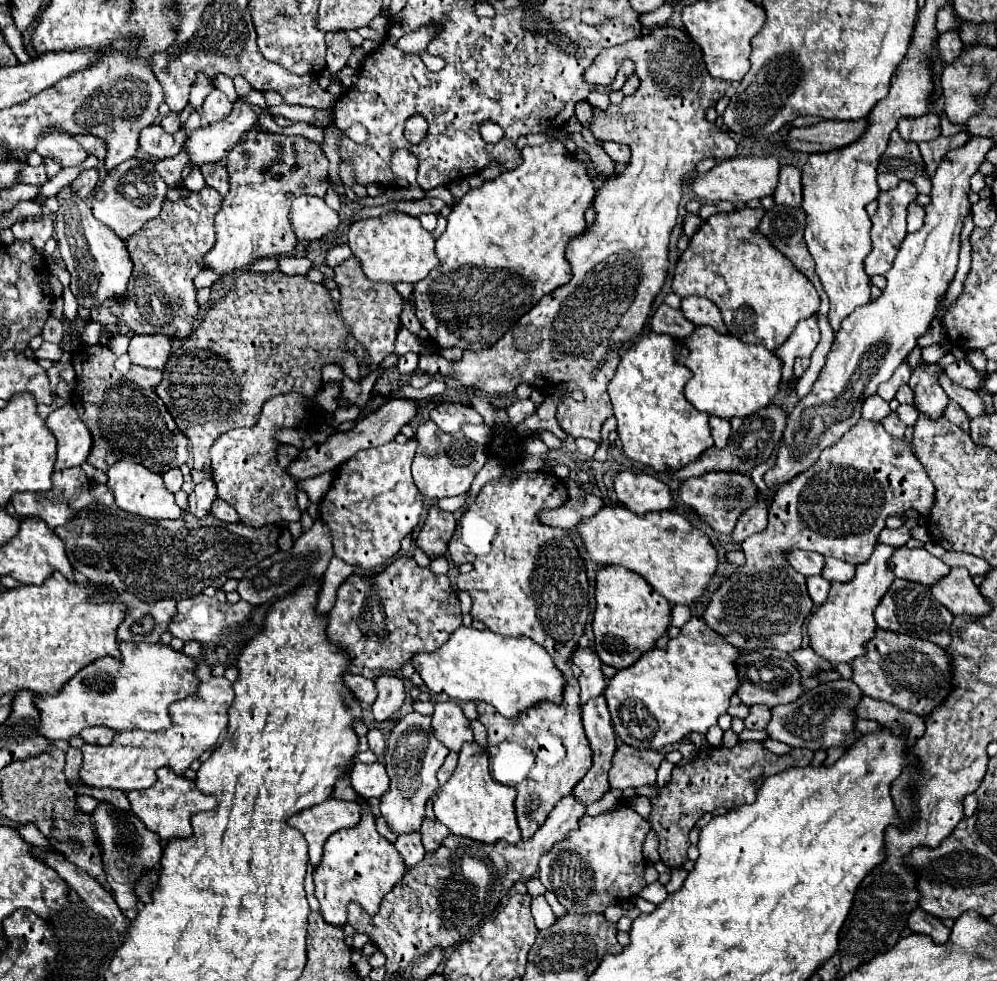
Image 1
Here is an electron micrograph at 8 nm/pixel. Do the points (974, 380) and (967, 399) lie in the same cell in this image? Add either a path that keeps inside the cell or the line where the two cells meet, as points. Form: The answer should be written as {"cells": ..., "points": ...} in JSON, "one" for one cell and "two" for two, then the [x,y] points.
{"cells":"two","points":[[944,372],[946,373],[946,376],[950,378],[951,381],[954,381],[956,384],[959,384],[964,388],[969,388],[970,390],[976,391]]}

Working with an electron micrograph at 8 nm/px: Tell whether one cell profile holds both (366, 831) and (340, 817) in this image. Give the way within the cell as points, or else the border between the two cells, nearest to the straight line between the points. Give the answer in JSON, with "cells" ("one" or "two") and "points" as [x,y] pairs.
{"cells":"two","points":[[322,861],[326,840],[332,834],[338,832],[338,830],[354,828],[361,820],[362,807],[359,802],[350,802],[333,797]]}

